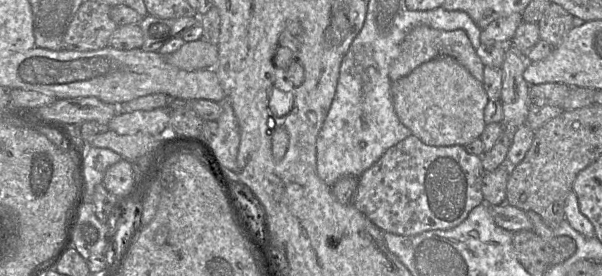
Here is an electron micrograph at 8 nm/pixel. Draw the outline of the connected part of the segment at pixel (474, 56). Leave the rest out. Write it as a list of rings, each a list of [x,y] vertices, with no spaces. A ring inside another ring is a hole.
[[[419,25],[412,29],[400,45],[398,56],[393,60],[389,77],[392,82],[409,75],[420,65],[439,56],[451,56],[462,64],[478,81],[484,78],[484,67],[476,49],[473,47],[468,35],[462,29],[446,31],[438,30],[426,25]]]

